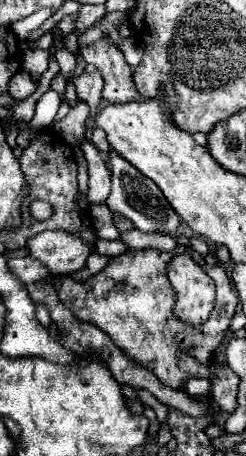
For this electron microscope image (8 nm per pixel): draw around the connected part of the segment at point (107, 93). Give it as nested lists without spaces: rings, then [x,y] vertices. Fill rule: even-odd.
[[[100,37],[90,45],[78,47],[78,53],[86,63],[96,65],[96,69],[102,73],[102,97],[106,101],[124,103],[138,97],[132,81],[132,67],[124,61],[124,55],[108,37]]]

